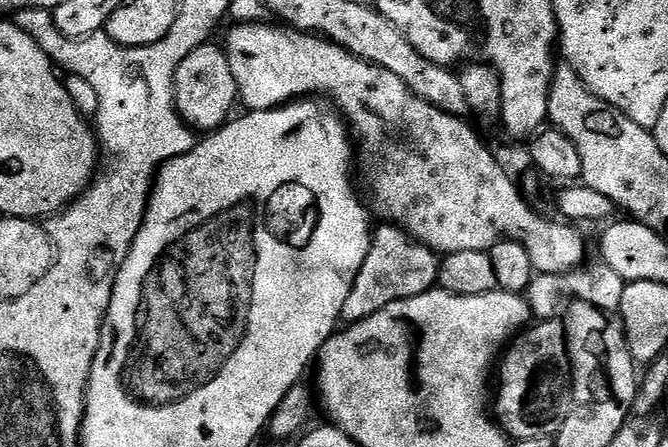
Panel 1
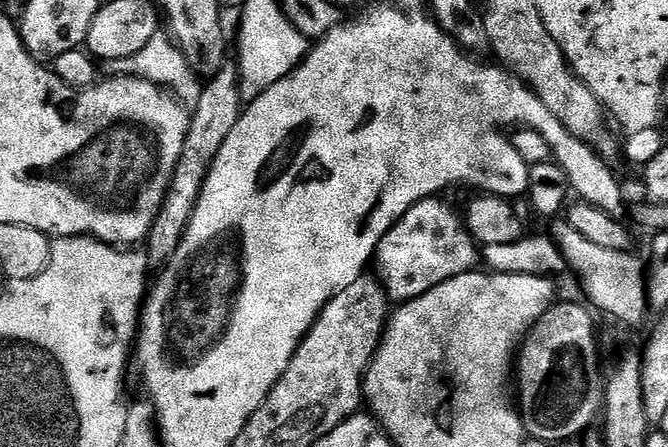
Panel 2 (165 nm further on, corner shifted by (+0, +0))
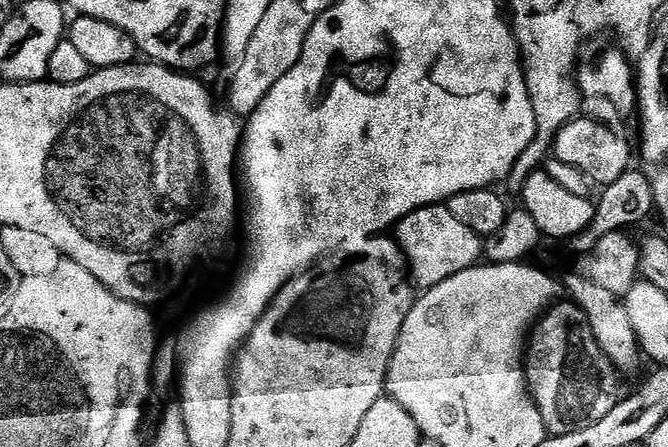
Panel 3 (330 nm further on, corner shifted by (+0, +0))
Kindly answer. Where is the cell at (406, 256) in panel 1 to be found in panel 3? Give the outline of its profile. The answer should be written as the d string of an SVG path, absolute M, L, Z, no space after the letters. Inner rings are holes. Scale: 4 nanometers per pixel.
M428 204L402 218L394 229L394 239L408 257L411 279L424 290L462 274L462 270L477 267L482 260L482 237L470 226L462 226L444 204Z

